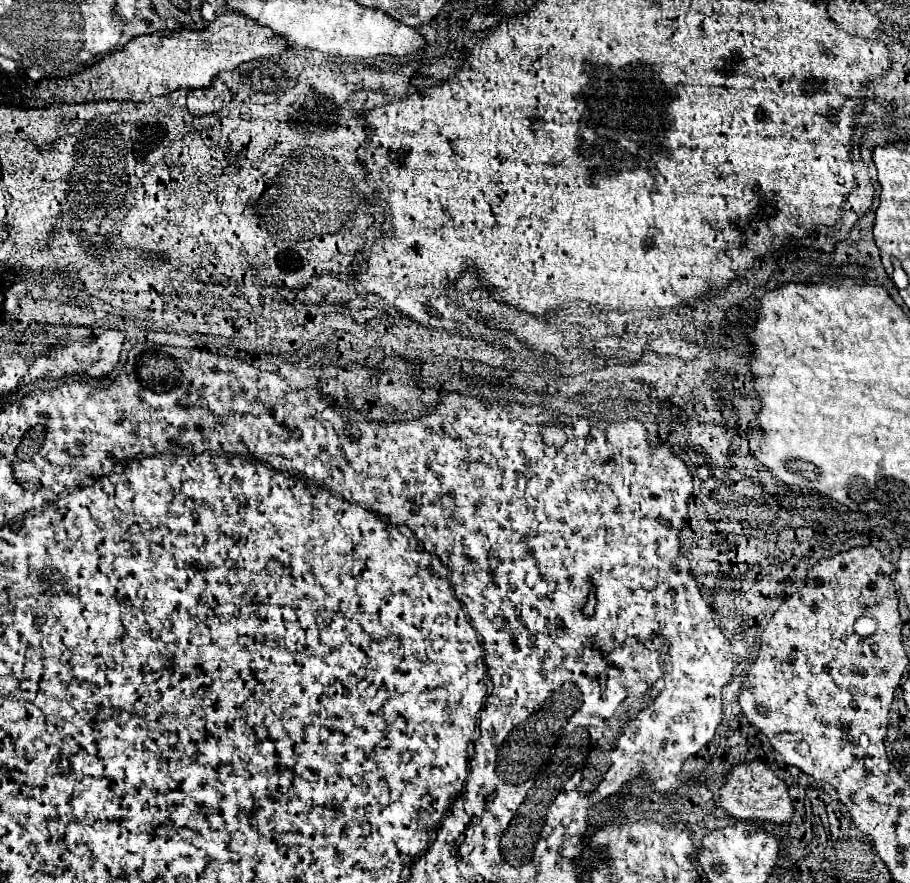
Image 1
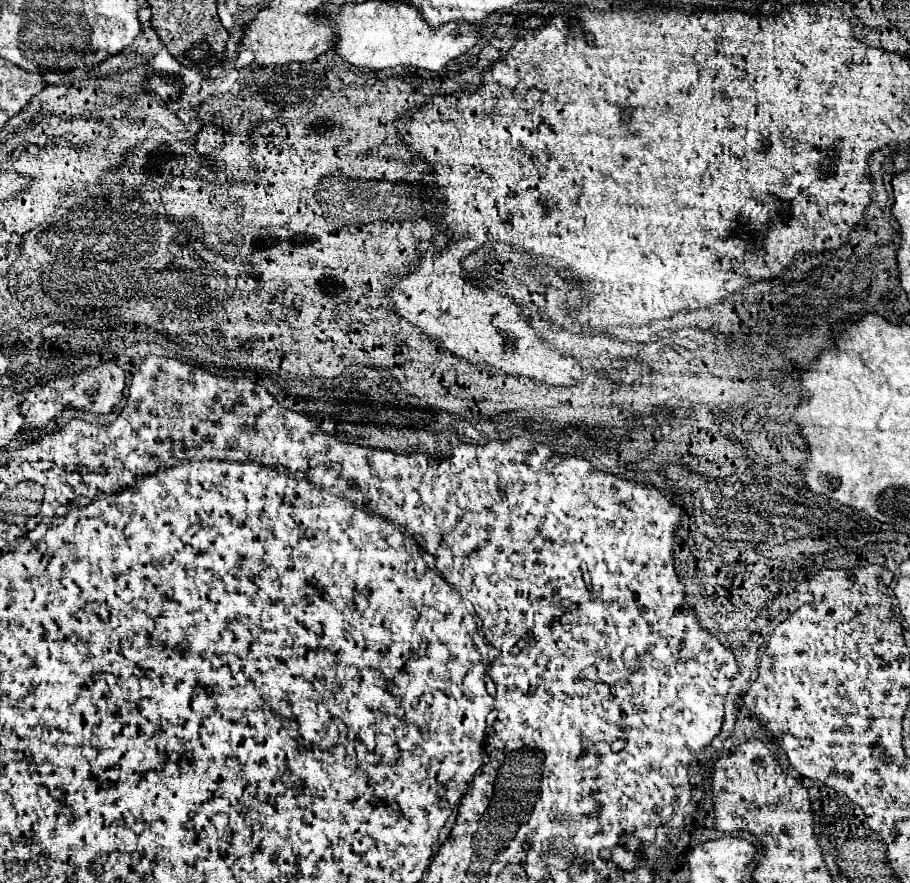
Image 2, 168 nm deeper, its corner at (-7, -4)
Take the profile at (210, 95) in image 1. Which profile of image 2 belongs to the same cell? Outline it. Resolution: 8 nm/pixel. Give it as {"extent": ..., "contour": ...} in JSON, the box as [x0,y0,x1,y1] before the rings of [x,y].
{"extent":[195,124,225,154],"contour":[[[205,124],[195,140],[195,148],[199,150],[199,154],[209,154],[213,152],[215,146],[223,144],[223,138],[225,138],[225,130],[221,126]]]}

